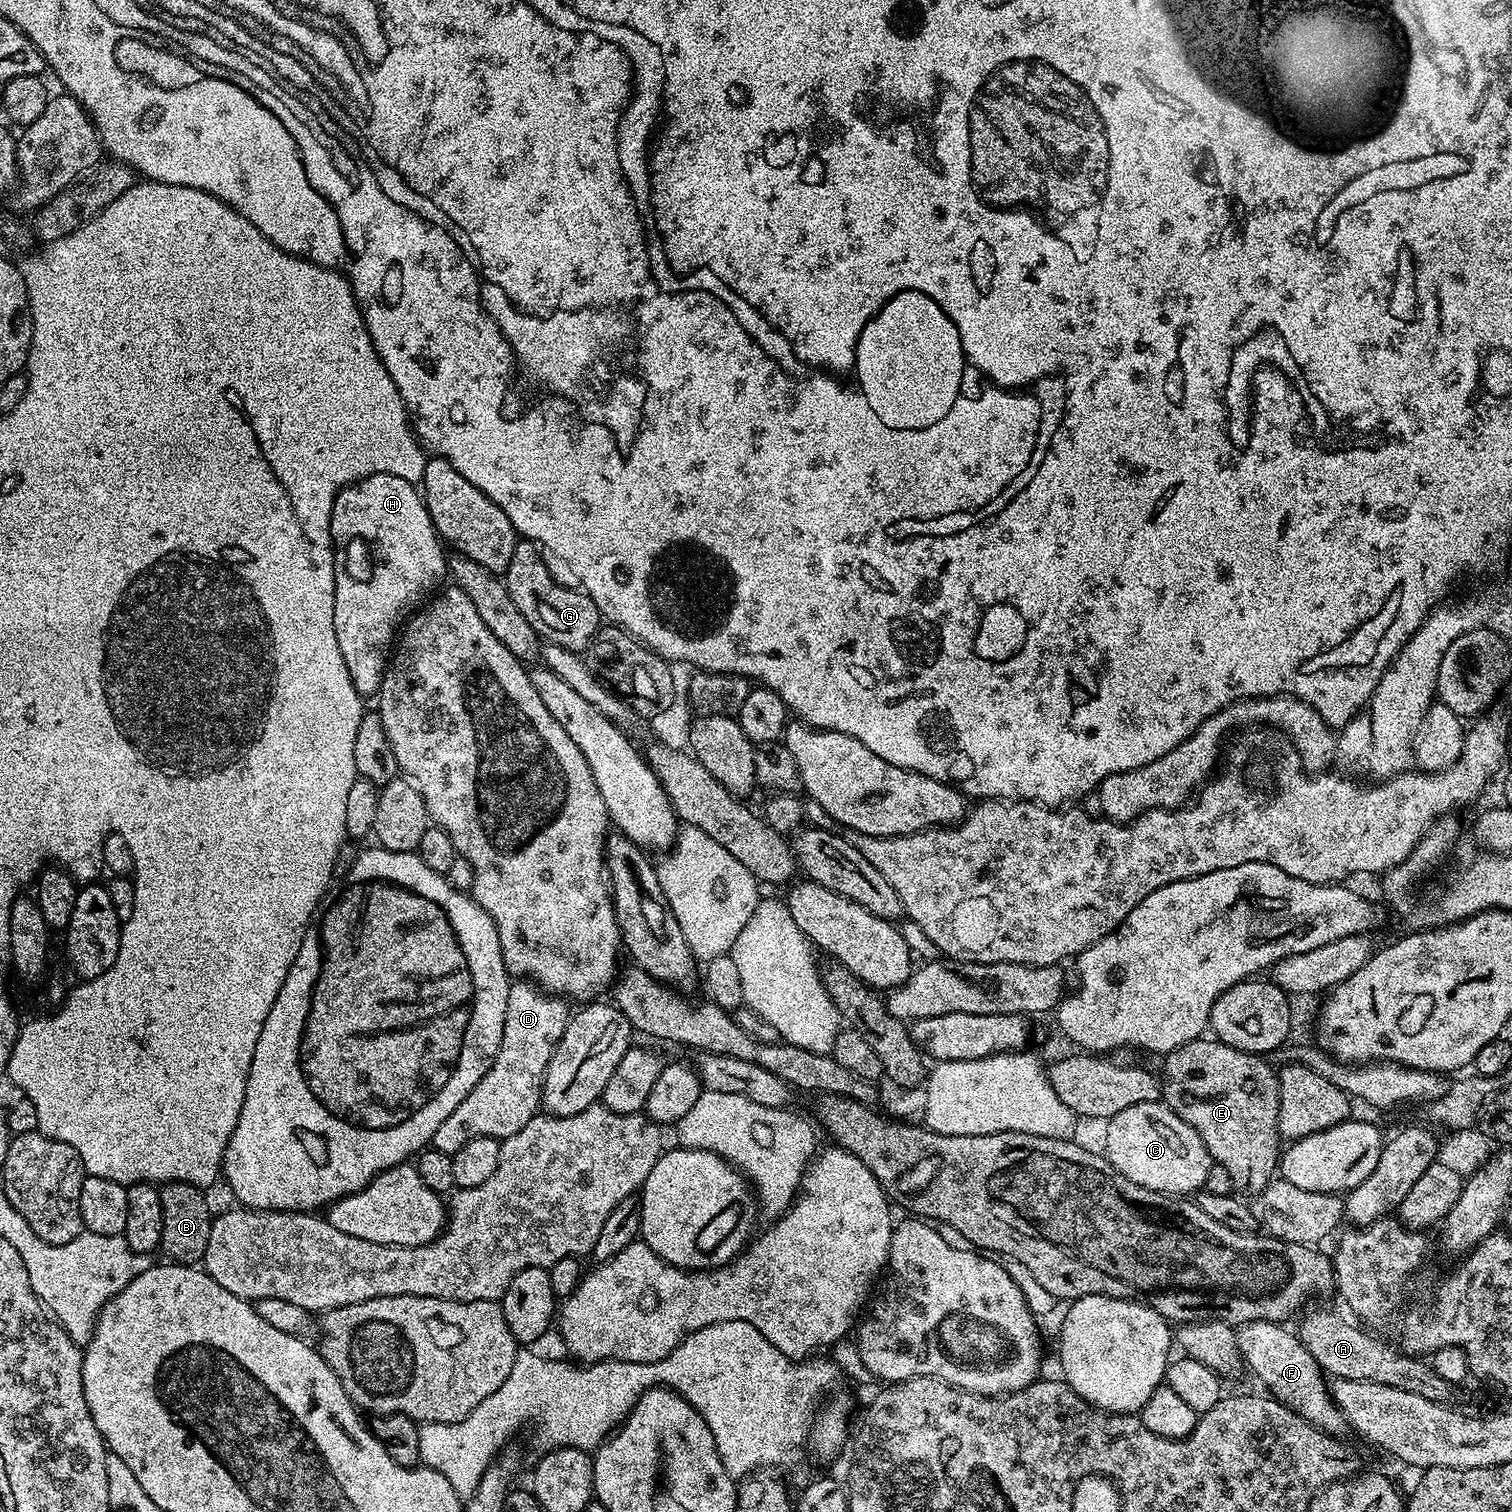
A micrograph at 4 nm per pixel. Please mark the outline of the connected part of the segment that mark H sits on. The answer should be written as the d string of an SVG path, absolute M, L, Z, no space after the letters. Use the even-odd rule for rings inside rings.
M374 474L343 488L334 498L330 530L336 553L334 634L338 634L338 648L342 650L342 658L346 658L346 668L361 697L375 697L402 625L445 583L446 548L436 535L421 489L394 474Z

